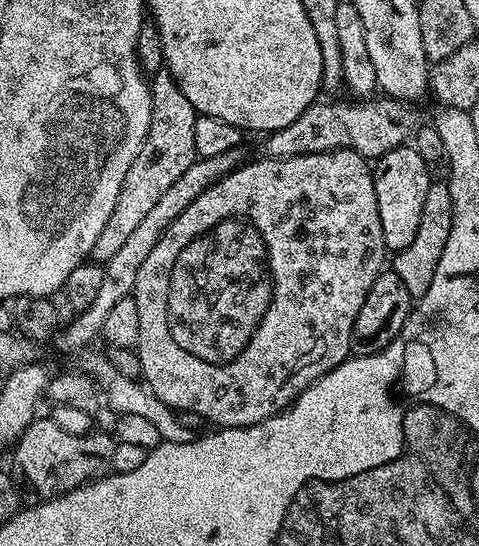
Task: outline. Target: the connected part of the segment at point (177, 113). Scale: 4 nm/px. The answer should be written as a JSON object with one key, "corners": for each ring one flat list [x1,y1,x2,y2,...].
{"corners":[[162,69,152,76,149,91,153,94,151,97,151,125,135,161,127,169,127,177,123,177,123,185,119,189,119,197,115,201,115,207,111,209,111,217,107,217,107,225,103,225,99,237,95,240,93,246,92,258,100,264,105,264,111,257,115,257,115,252,127,242,127,237,134,229,141,224,143,217,147,217,148,211,155,206,155,201,191,169,191,165,197,160,195,153,195,121,197,120,197,110,183,97,183,89,179,89,176,81,169,76,169,72]]}

